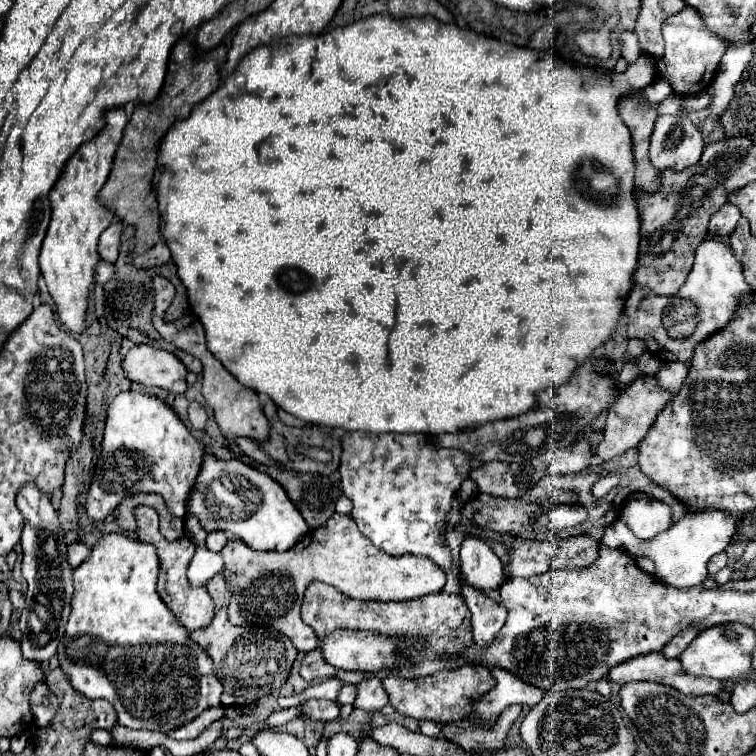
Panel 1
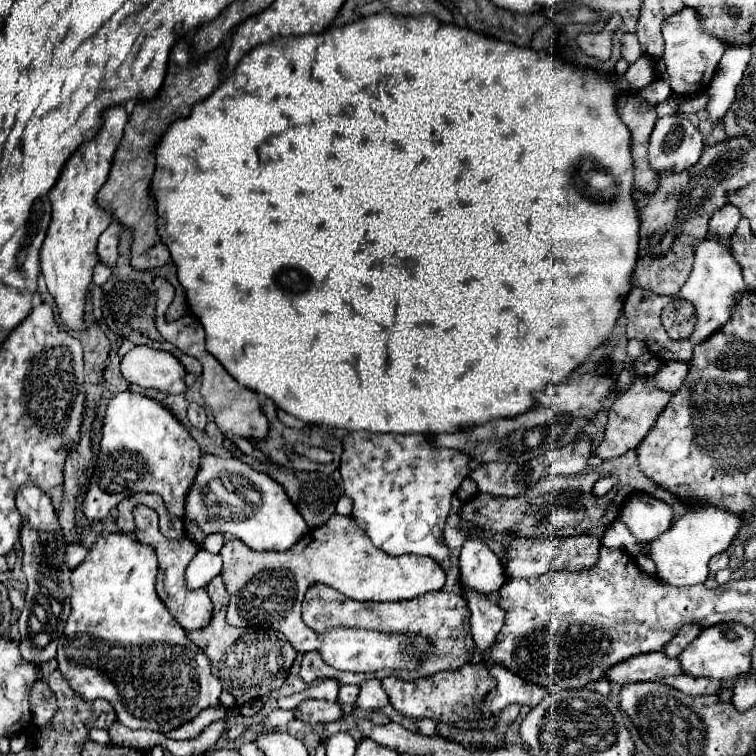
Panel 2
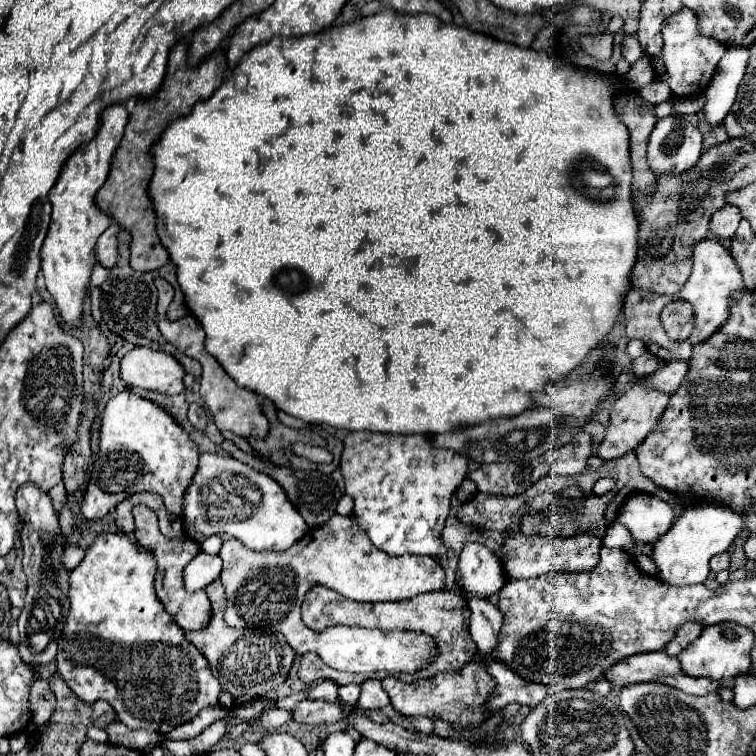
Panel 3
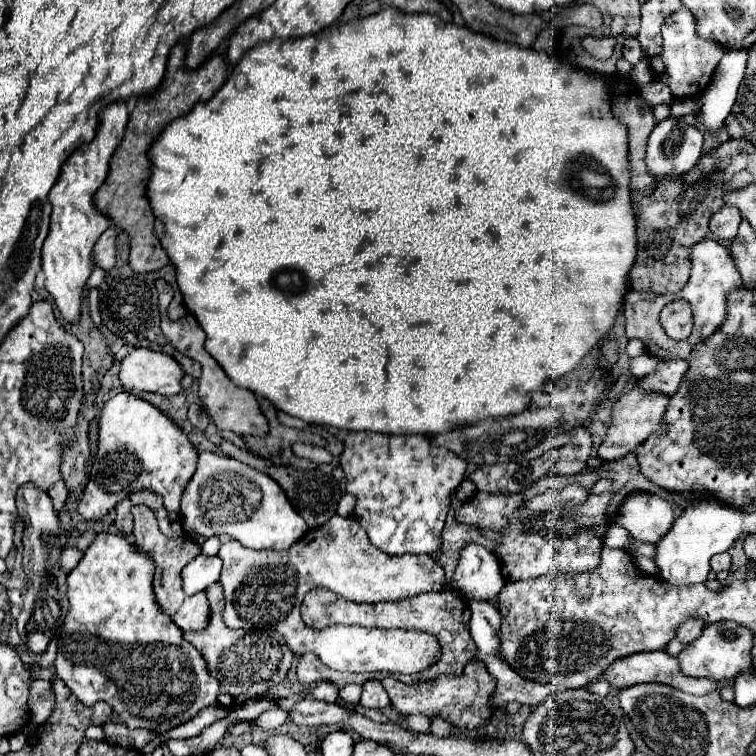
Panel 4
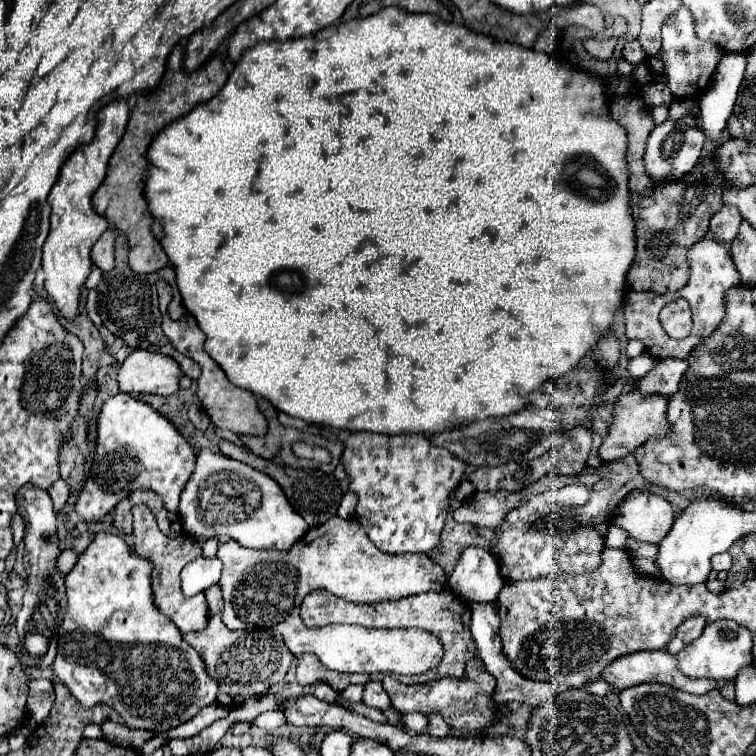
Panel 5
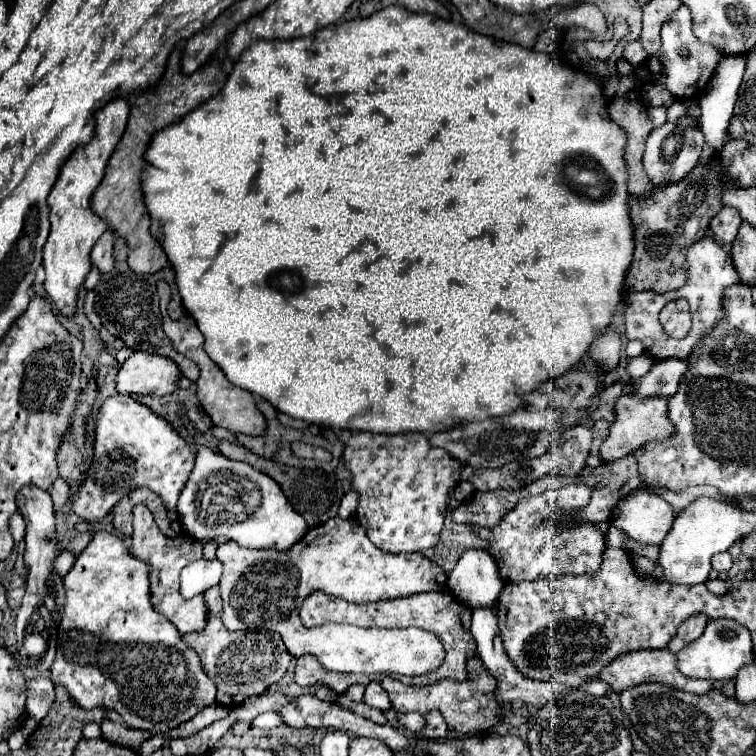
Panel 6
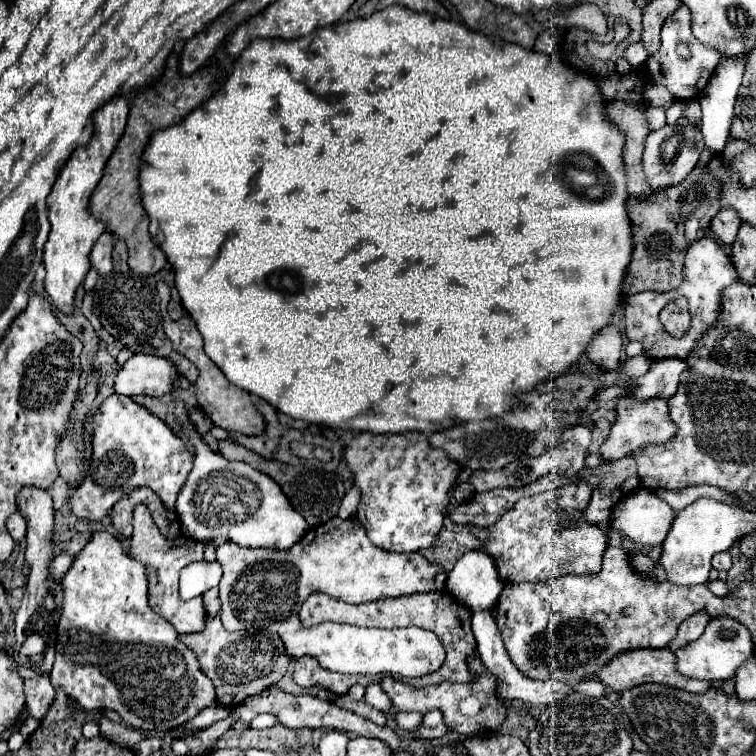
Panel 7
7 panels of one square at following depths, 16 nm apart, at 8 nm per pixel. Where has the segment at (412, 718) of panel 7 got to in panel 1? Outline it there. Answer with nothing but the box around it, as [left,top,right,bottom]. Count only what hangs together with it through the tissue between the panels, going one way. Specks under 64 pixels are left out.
[419,720,446,740]

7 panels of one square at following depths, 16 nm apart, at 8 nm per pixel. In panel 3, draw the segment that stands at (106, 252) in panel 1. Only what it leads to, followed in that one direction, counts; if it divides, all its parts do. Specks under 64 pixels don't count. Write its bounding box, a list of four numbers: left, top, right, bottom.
[94,224,120,268]

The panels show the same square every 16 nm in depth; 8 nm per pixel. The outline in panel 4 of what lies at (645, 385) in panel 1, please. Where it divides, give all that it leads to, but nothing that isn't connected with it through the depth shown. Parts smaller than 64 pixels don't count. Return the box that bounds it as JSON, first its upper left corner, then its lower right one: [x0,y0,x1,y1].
[598,386,668,460]

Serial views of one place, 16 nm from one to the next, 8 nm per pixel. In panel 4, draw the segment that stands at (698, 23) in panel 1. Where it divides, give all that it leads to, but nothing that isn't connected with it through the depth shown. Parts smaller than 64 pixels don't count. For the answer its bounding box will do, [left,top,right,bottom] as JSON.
[650,6,724,98]

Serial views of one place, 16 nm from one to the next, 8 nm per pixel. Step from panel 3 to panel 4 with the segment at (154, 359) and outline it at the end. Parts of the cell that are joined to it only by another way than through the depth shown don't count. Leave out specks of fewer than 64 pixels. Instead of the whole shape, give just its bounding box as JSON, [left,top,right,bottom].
[120,348,184,396]

